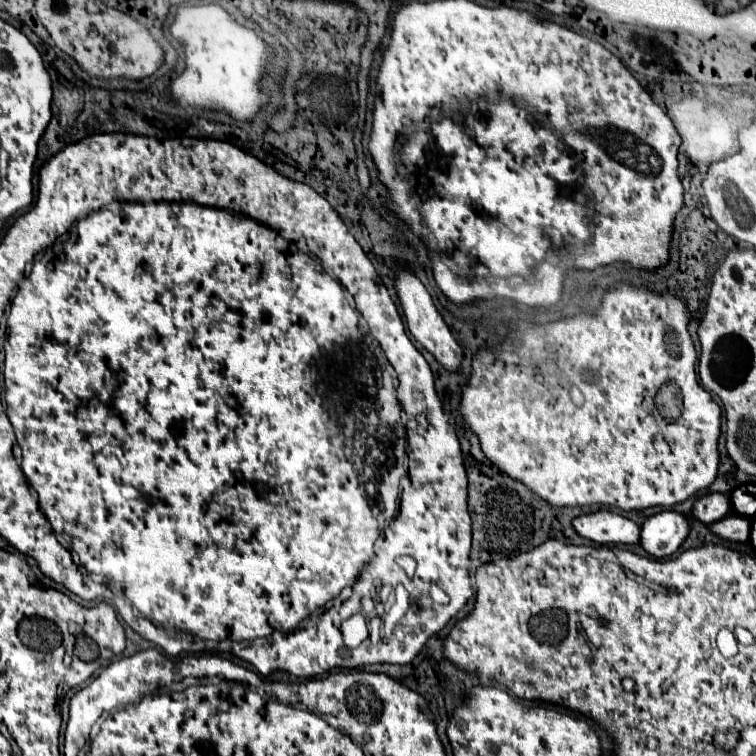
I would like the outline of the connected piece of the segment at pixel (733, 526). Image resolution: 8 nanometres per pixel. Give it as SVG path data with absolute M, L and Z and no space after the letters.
M726 515L724 519L708 525L708 529L720 539L734 541L734 543L746 543L748 531L750 531L750 519L744 519L742 515Z

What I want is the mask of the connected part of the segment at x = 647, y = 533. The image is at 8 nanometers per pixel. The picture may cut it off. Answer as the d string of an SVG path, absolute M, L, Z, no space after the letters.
M676 511L652 515L640 527L640 545L646 553L662 559L672 555L690 531L690 519Z

